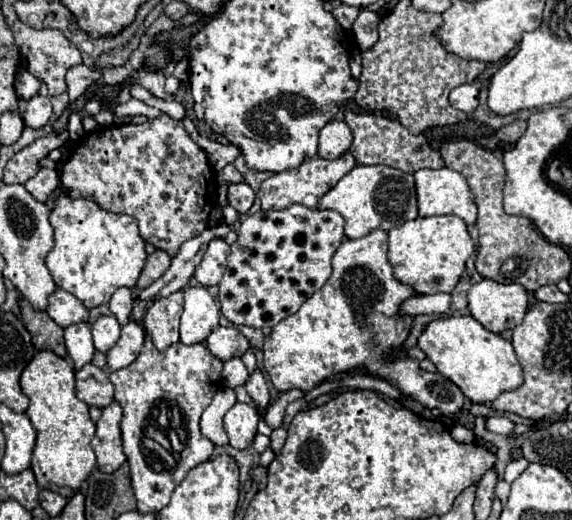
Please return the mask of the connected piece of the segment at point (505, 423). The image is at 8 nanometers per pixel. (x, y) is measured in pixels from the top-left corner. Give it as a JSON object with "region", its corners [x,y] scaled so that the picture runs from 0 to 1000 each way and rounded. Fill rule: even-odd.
{"region":[[[860,800],[860,804],[853,804],[853,812],[850,812],[850,823],[853,823],[857,831],[867,831],[867,835],[895,831],[899,819],[902,819],[902,815],[899,815],[895,808],[881,804],[881,800]]]}

